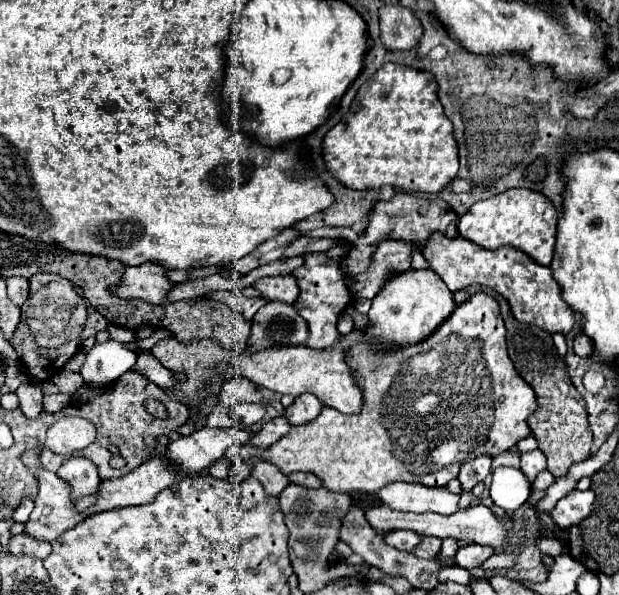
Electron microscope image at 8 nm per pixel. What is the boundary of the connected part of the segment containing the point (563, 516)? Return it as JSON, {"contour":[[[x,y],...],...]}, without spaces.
{"contour":[[[571,490],[567,496],[563,496],[557,506],[549,512],[553,518],[555,528],[565,530],[581,520],[585,520],[595,510],[595,494],[591,490]]]}

